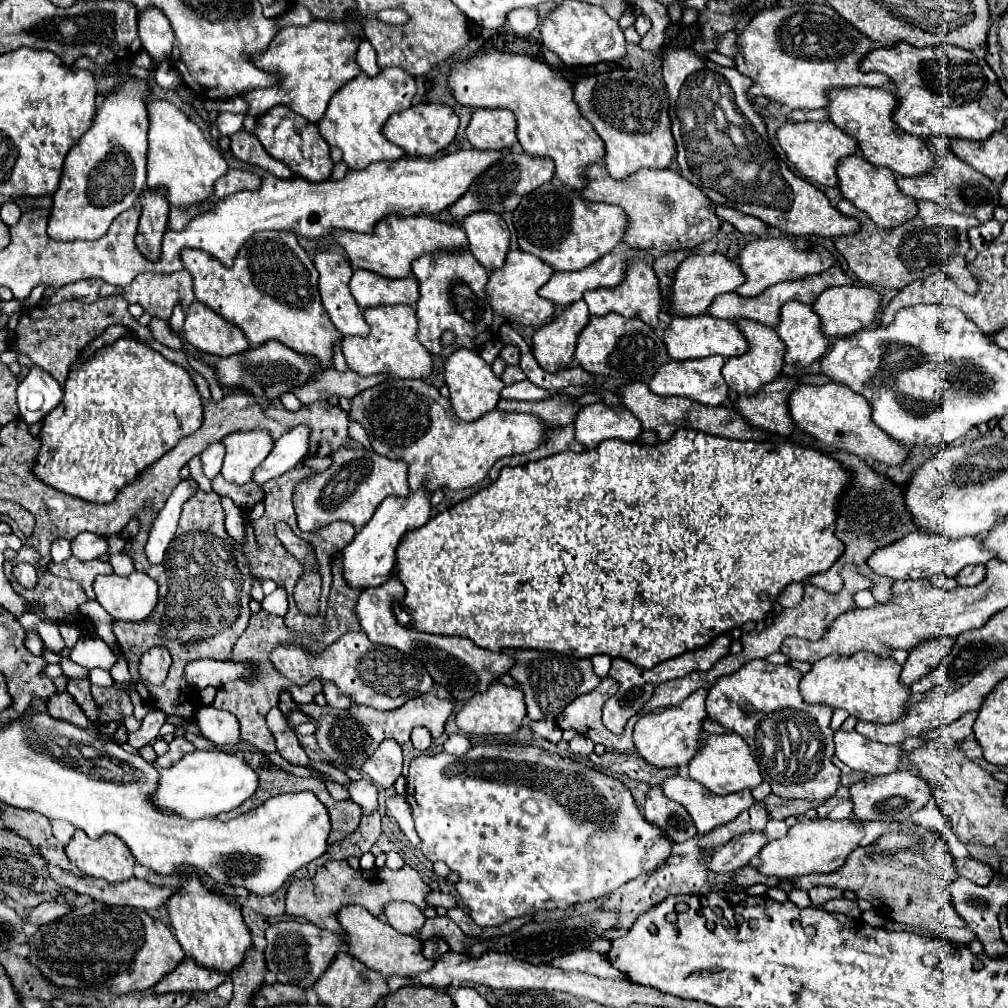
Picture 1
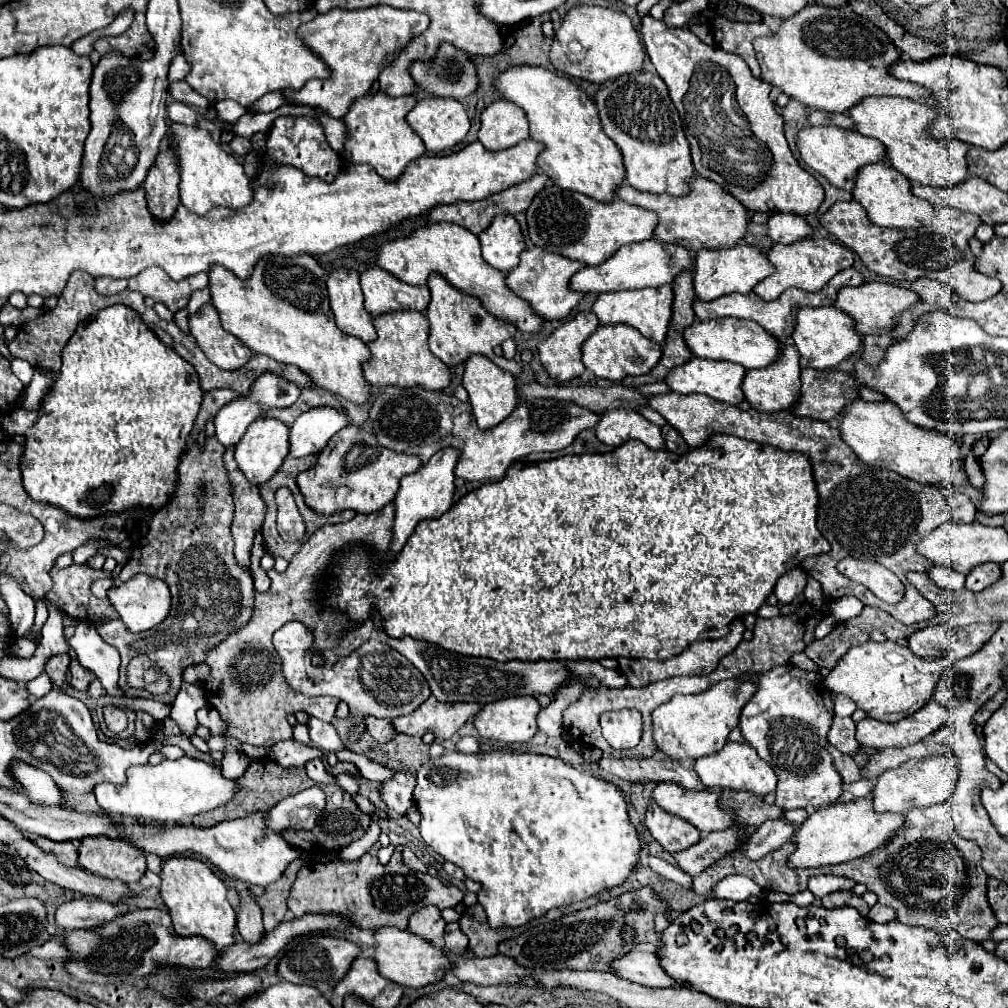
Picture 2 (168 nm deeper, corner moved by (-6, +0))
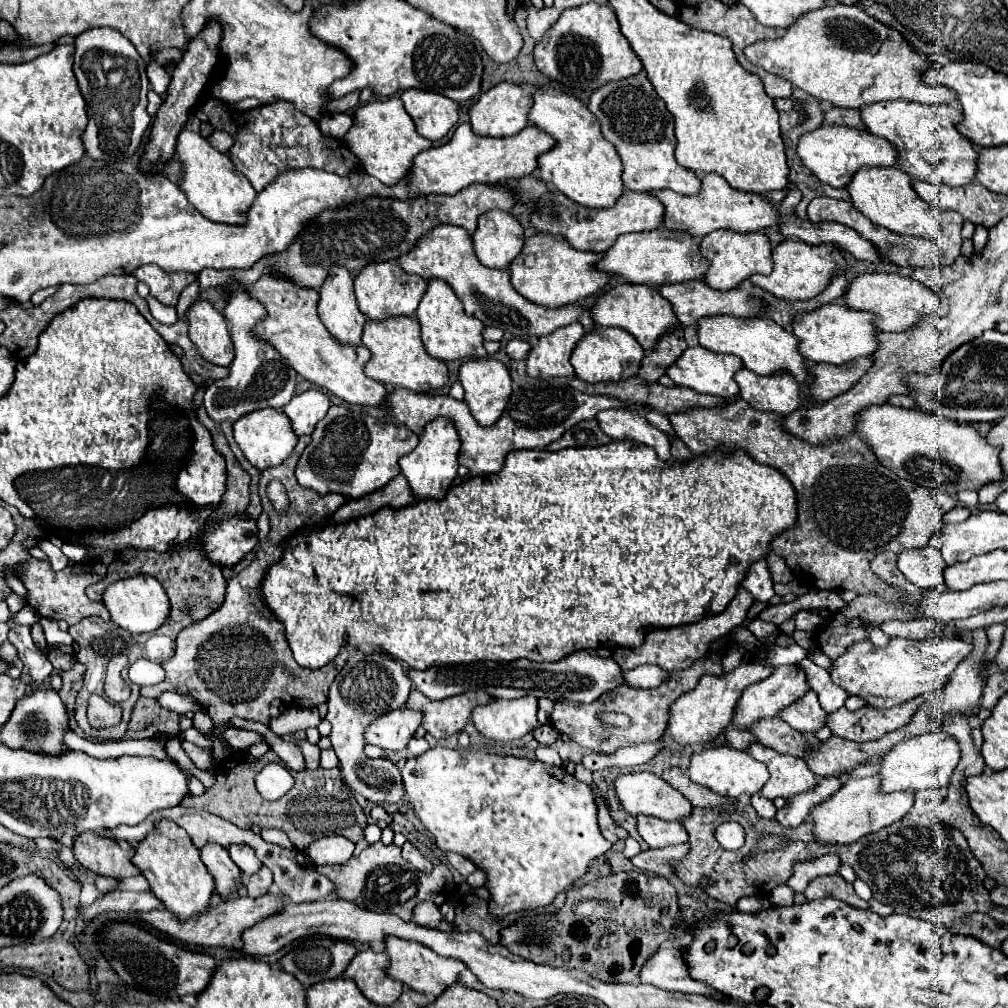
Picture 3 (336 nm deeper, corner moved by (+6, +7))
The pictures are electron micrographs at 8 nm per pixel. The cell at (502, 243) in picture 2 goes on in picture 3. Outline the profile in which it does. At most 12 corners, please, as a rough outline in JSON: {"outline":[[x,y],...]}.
{"outline":[[509,212],[479,216],[473,244],[481,264],[507,268],[525,244]]}

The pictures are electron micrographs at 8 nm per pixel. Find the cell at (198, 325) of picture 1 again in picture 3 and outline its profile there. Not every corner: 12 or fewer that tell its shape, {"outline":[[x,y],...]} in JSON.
{"outline":[[207,300],[189,312],[189,336],[217,366],[233,360],[227,320]]}

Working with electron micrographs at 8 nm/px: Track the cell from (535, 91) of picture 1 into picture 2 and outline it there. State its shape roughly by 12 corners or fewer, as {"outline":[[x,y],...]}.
{"outline":[[507,67],[541,173],[613,199],[625,177],[595,103],[545,67]]}

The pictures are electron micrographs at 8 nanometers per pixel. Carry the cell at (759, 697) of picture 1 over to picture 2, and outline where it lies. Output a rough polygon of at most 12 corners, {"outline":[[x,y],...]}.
{"outline":[[819,673],[741,675],[739,729],[777,775],[777,805],[841,797]]}

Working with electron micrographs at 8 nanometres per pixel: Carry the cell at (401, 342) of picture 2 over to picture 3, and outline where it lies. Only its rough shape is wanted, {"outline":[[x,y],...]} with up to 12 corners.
{"outline":[[367,322],[365,374],[385,386],[431,392],[449,378],[425,352],[419,322]]}

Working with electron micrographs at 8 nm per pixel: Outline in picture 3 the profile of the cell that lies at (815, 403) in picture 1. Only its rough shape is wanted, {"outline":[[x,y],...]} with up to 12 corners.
{"outline":[[891,404],[857,434],[899,478],[955,498],[1005,478],[969,424]]}

